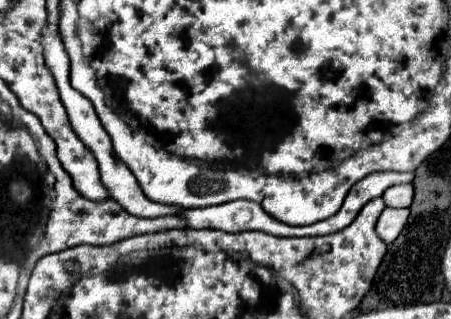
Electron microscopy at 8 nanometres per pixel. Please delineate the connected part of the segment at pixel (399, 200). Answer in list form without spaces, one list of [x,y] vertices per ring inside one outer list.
[[[413,184],[391,186],[391,188],[387,188],[387,192],[381,198],[391,208],[409,208],[413,202]]]

